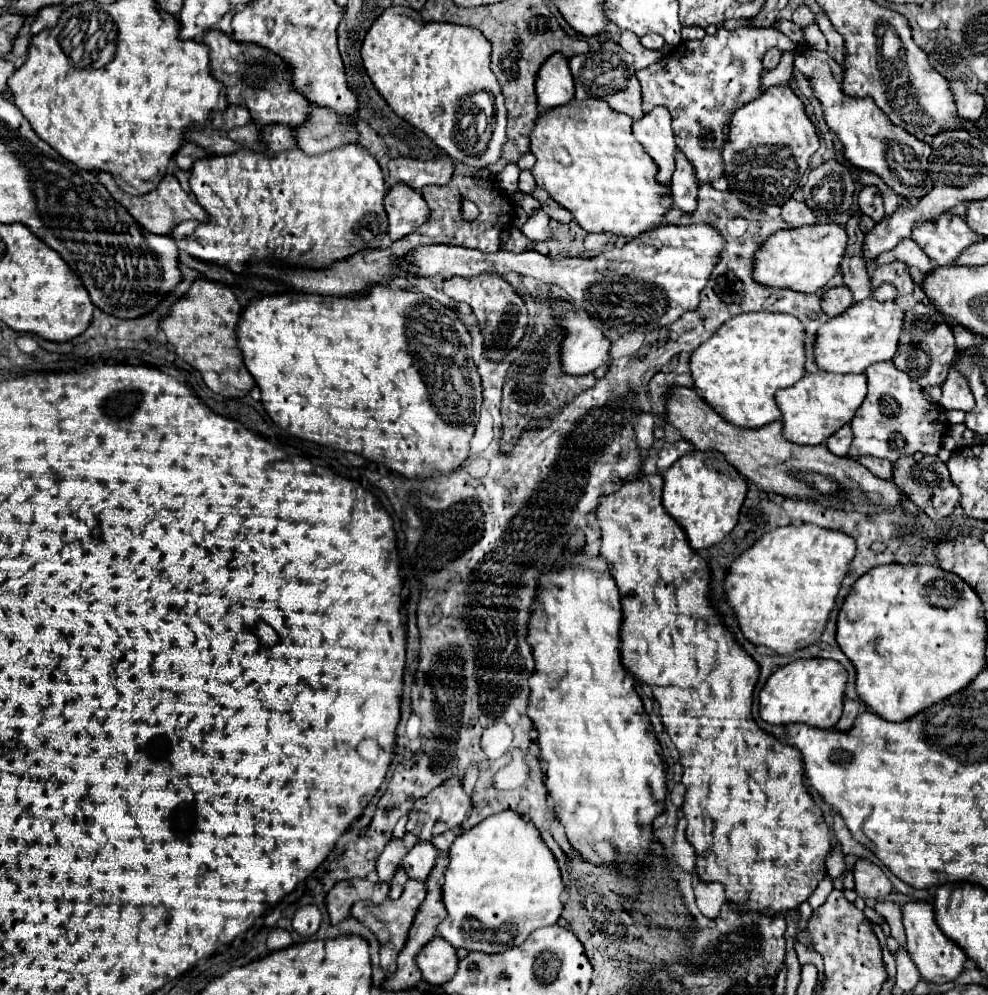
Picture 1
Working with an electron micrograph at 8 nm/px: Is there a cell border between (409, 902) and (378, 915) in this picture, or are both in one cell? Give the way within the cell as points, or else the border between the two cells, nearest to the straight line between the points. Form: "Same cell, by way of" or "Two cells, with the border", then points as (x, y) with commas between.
Same cell, by way of (393, 914)

